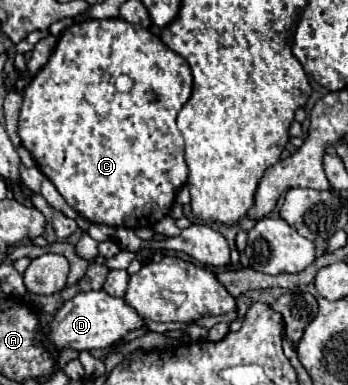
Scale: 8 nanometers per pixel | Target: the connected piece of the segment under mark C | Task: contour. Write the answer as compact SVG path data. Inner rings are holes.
M121 17L77 21L77 23L73 23L71 27L67 27L61 33L61 37L59 37L59 41L57 41L57 45L55 45L49 61L31 79L31 83L25 87L25 91L23 91L23 105L21 105L19 119L17 119L17 131L19 131L19 137L21 137L23 147L35 157L35 163L37 163L39 171L47 179L53 181L53 185L63 195L63 199L79 215L83 215L91 223L105 223L105 225L113 225L113 227L129 227L129 229L135 229L135 227L153 227L157 221L161 221L169 213L169 207L175 201L177 189L181 185L185 185L187 175L189 175L187 163L183 159L183 137L181 137L181 131L177 129L175 117L177 117L179 109L191 97L191 87L193 87L193 75L191 75L189 63L181 55L177 55L175 51L171 51L169 47L165 47L165 43L161 43L159 37L155 37L151 31L143 29L141 25L129 23L129 21L121 19ZM121 73L129 75L135 81L135 85L133 85L133 89L129 93L119 93L113 87L115 79Z

